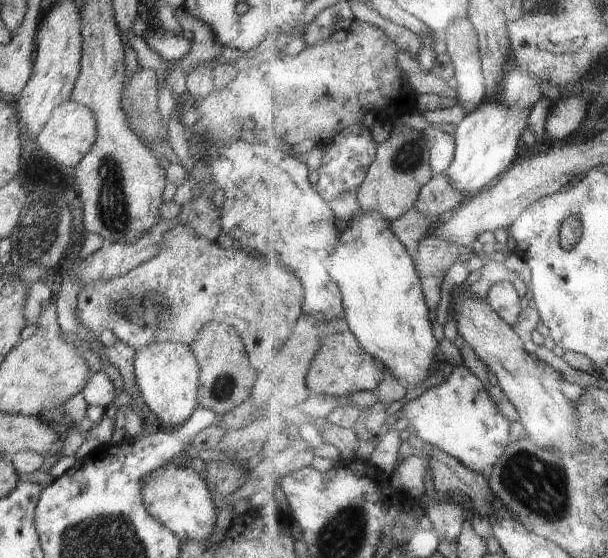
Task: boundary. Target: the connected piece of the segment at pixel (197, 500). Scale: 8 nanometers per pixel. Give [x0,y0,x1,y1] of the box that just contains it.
[141,461,218,542]

